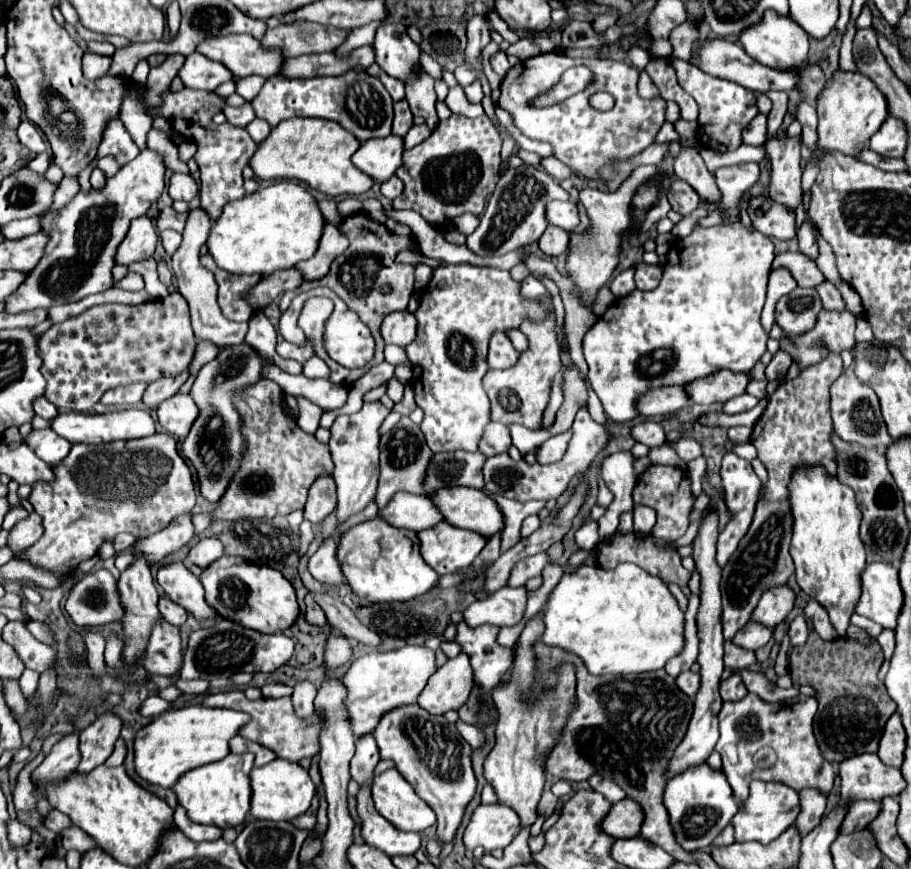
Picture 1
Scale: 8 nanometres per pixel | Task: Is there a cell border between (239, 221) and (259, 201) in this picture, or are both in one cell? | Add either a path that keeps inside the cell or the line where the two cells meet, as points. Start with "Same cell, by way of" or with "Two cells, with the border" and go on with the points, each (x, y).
Same cell, by way of (251, 211)

